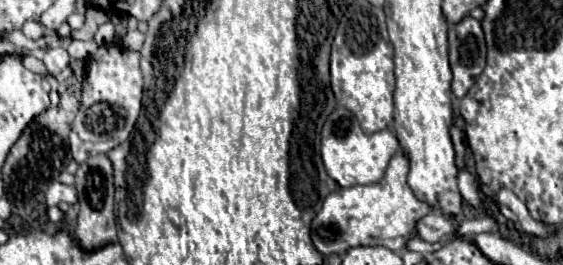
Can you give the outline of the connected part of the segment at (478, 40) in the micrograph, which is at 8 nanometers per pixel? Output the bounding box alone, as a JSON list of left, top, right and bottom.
[448,16,486,98]

